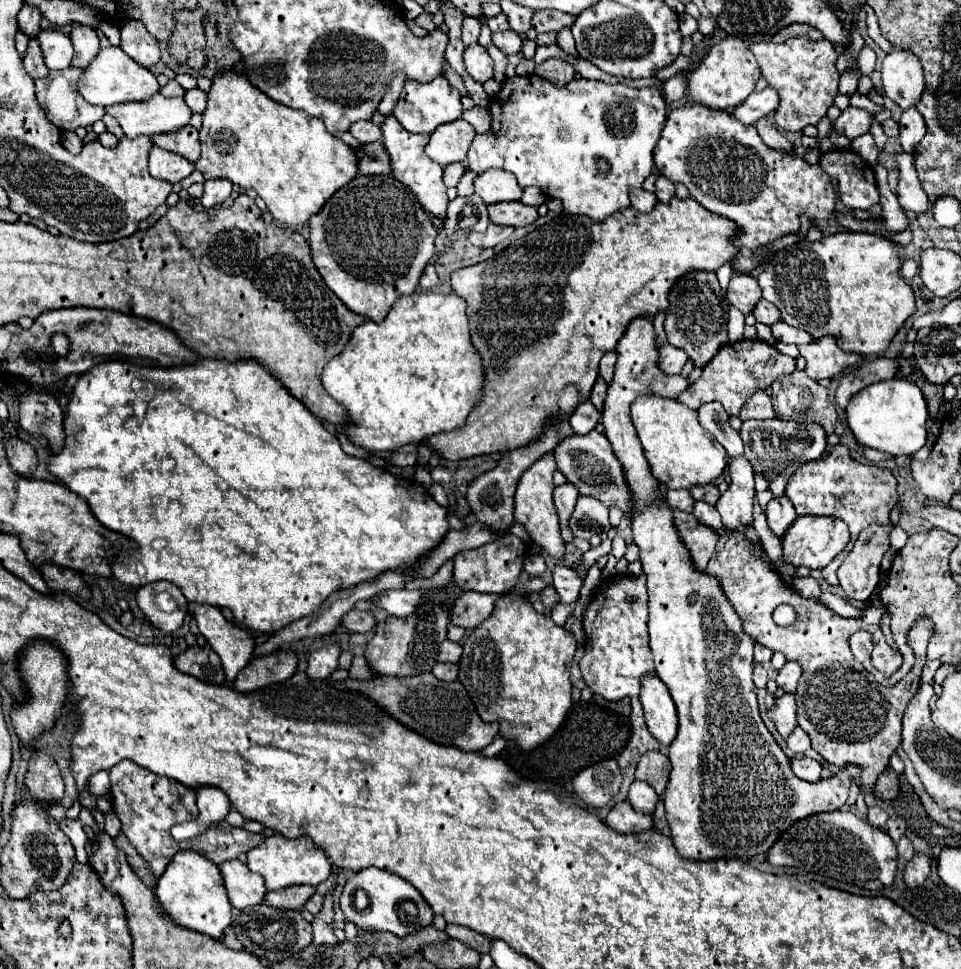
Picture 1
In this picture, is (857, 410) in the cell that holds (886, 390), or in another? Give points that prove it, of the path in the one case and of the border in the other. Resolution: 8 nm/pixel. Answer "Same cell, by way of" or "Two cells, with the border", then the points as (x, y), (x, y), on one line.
Same cell, by way of (872, 404)

